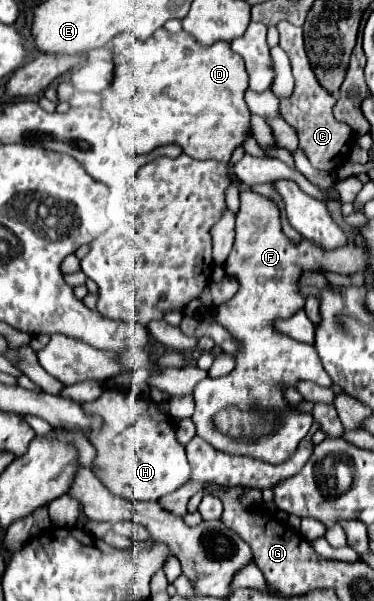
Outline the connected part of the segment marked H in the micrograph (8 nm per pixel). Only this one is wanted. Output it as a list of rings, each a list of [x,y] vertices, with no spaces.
[[[106,388],[100,398],[84,402],[82,408],[88,416],[102,418],[102,426],[86,438],[96,448],[92,472],[112,494],[132,502],[156,502],[188,482],[190,466],[184,458],[184,446],[174,436],[172,418],[160,412],[152,400],[138,398],[138,406],[130,406],[124,390]]]

